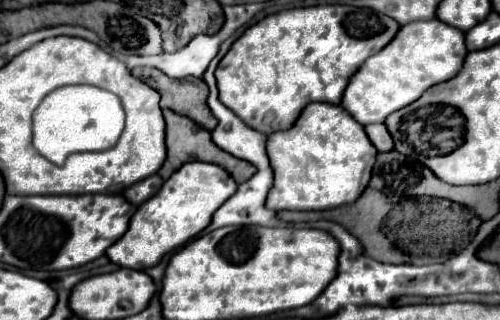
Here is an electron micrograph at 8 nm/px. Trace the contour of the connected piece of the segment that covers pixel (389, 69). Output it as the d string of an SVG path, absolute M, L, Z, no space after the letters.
M439 19L415 21L403 25L401 33L377 55L369 57L365 65L355 73L341 105L361 125L385 123L385 119L417 101L429 87L455 77L465 63L469 49L465 45L465 33Z

